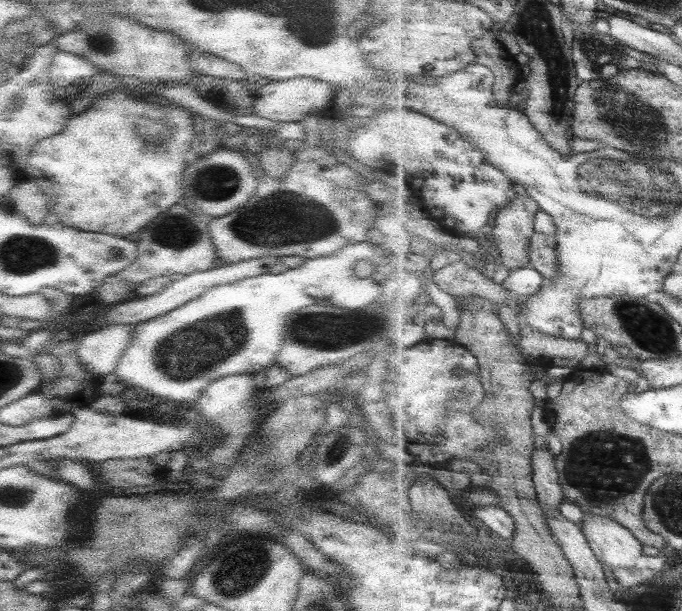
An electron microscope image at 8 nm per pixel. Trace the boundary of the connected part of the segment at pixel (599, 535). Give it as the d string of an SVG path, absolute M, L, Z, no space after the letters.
M594 513L585 514L583 527L593 549L609 568L629 568L634 571L645 562L644 543L626 525L614 520L614 517L600 516Z

